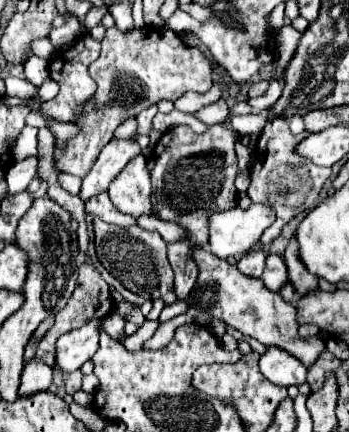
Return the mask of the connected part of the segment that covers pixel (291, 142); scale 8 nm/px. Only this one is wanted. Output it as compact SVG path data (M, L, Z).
M283 117L271 119L265 125L263 133L259 135L259 141L255 147L255 163L251 169L251 185L247 189L247 195L253 203L265 203L277 213L277 221L263 233L263 239L261 239L263 245L273 243L281 235L281 229L293 217L313 209L319 203L319 193L331 175L331 169L319 167L295 151L297 145L309 135L311 131L293 135L289 129L289 123Z

